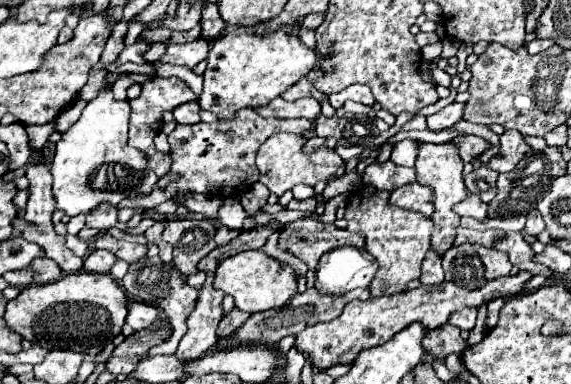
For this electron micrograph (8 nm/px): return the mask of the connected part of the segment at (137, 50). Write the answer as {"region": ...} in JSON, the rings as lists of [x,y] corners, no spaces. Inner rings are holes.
{"region":[[[137,38],[135,44],[131,46],[125,46],[125,50],[119,54],[119,58],[115,60],[115,64],[125,64],[125,62],[133,62],[133,64],[145,64],[145,58],[143,54],[149,50],[151,42],[147,42],[145,38]]]}

